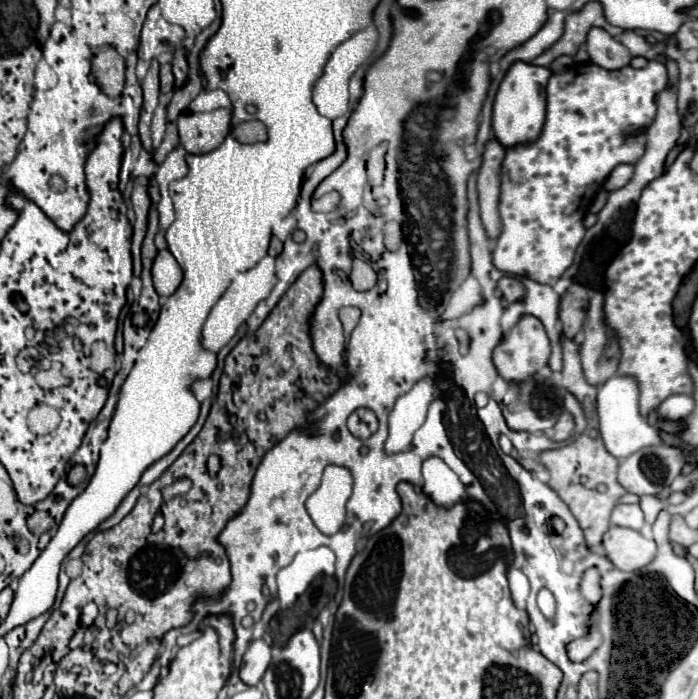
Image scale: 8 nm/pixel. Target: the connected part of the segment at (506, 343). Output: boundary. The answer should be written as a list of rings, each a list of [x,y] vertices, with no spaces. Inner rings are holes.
[[[523,316],[515,328],[501,340],[501,344],[493,352],[493,364],[497,372],[511,384],[521,384],[529,380],[533,374],[537,374],[543,366],[547,366],[551,356],[551,346],[549,338],[545,336],[545,328],[541,328],[541,320],[535,316]]]

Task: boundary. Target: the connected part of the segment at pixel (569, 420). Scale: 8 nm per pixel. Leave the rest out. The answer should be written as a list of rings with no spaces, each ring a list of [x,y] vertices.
[[[563,412],[555,424],[555,436],[553,440],[561,442],[561,440],[567,440],[571,434],[573,434],[573,428],[575,428],[575,422],[573,422],[573,416],[569,412]]]

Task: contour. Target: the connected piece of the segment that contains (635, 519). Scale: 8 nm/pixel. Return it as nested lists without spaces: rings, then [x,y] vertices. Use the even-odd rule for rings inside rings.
[[[619,504],[611,514],[611,524],[641,530],[645,520],[643,520],[643,512],[639,504]]]

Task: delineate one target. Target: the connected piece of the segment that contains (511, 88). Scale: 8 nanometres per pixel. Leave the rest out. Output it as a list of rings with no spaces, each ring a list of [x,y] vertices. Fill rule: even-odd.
[[[515,62],[503,78],[493,104],[493,136],[503,148],[515,148],[519,144],[535,142],[545,122],[545,84],[549,80],[549,68]]]

